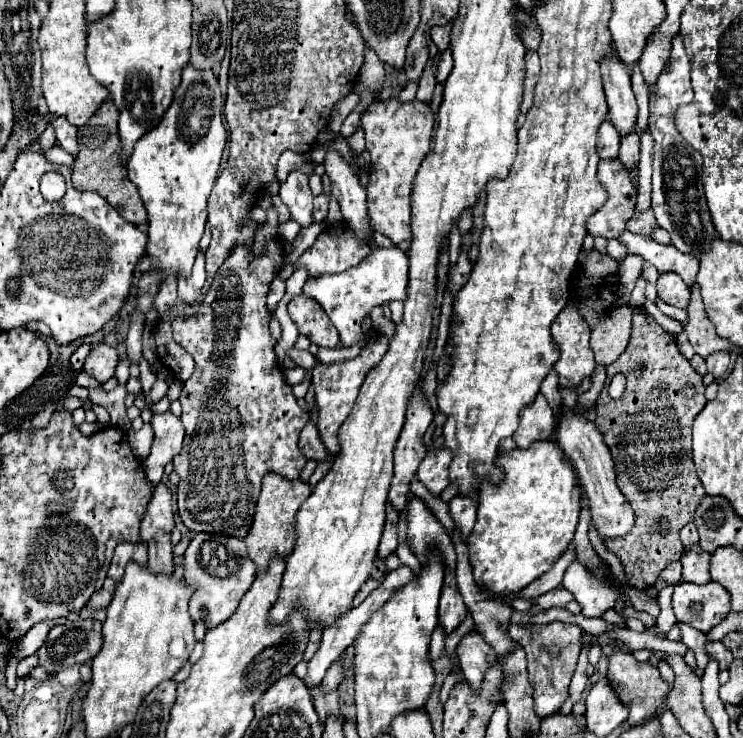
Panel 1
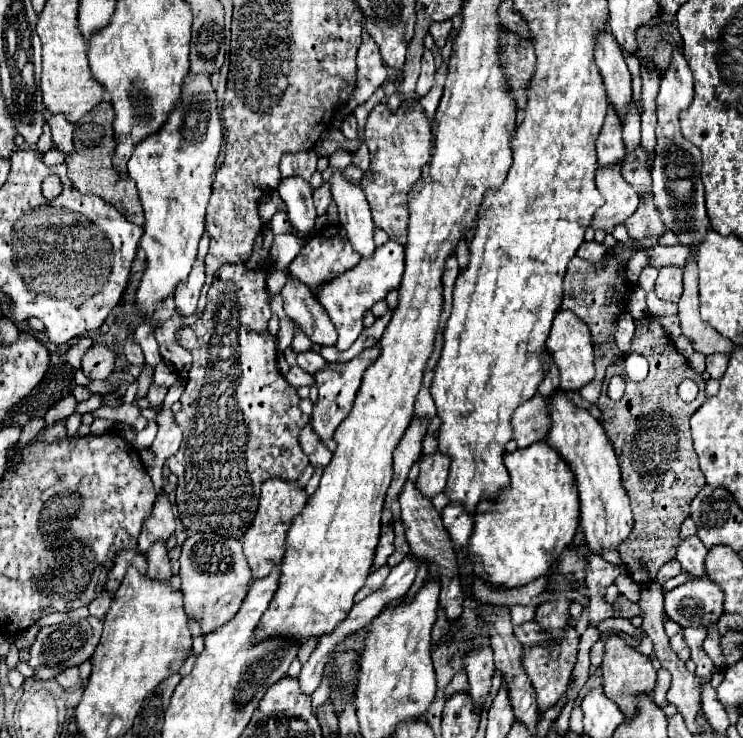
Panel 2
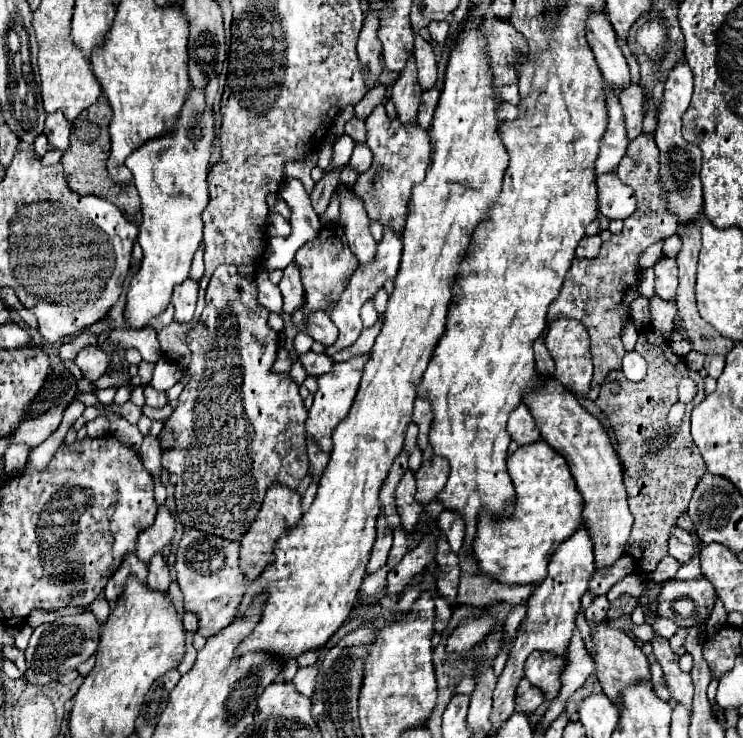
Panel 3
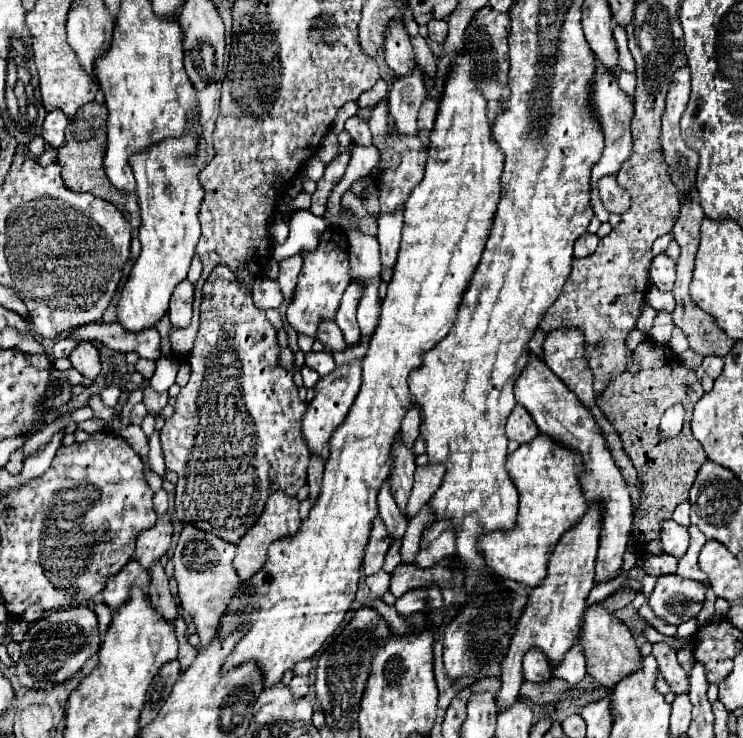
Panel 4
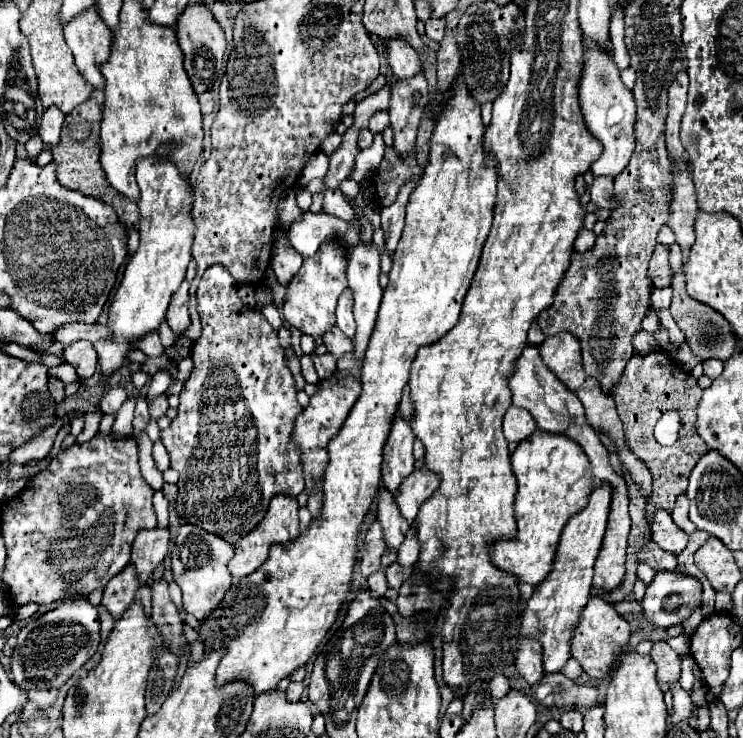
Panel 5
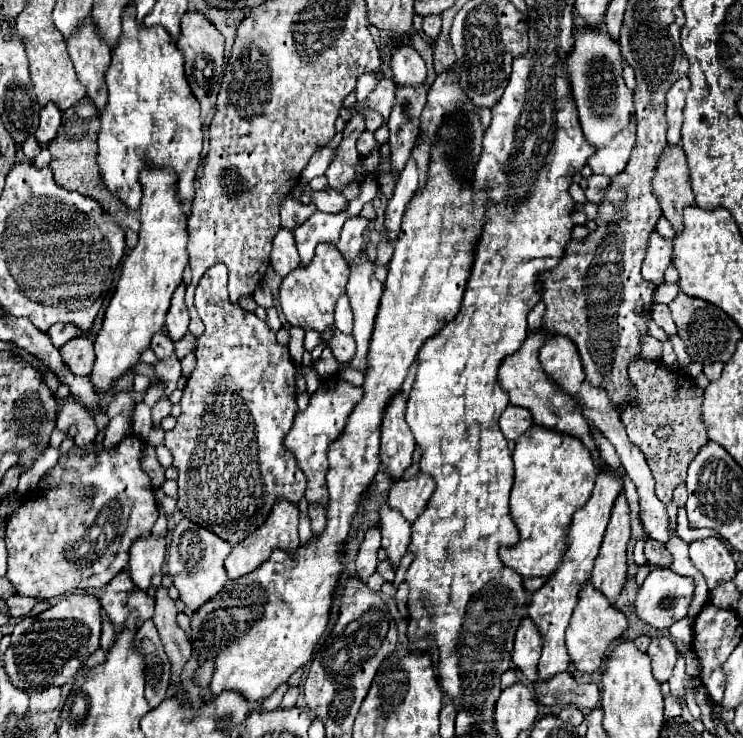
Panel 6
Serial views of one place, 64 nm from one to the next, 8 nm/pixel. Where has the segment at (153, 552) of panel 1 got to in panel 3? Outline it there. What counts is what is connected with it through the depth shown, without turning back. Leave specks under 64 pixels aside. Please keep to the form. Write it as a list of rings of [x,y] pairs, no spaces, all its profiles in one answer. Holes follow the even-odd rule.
[[[156,554],[156,558],[152,558],[152,562],[148,564],[148,586],[150,590],[162,592],[164,596],[168,594],[168,586],[170,586],[170,574],[168,574],[168,566],[164,562],[162,554]]]

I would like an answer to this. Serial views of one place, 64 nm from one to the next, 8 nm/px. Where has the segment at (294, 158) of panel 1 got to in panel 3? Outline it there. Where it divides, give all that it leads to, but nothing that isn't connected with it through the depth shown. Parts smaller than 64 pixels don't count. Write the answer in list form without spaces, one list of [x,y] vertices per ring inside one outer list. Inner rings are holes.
[[[308,154],[308,156],[304,156],[302,160],[286,162],[284,172],[286,172],[286,176],[292,176],[292,178],[298,178],[300,182],[304,182],[306,190],[312,192],[312,188],[314,188],[314,180],[310,178],[310,170],[312,170],[312,166],[316,166],[316,160],[318,160],[316,154]]]

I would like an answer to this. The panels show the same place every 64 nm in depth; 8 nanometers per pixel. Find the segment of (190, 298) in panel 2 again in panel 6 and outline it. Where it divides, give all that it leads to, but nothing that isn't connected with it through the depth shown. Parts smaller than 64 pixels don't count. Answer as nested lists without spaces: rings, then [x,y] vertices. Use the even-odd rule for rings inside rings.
[[[178,286],[174,290],[172,304],[170,304],[170,310],[166,316],[166,330],[168,330],[170,340],[178,342],[184,338],[184,334],[188,332],[188,320],[190,318],[188,318],[188,310],[184,304],[184,286]]]

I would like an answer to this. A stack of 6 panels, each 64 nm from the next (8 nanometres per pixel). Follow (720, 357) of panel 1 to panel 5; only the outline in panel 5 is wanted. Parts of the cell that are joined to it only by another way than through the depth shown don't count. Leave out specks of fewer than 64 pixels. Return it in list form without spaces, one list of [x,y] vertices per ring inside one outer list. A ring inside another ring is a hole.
[[[708,360],[708,362],[702,362],[704,364],[704,374],[708,376],[708,378],[718,378],[720,374],[722,374],[722,364],[724,362],[720,362],[720,360]]]

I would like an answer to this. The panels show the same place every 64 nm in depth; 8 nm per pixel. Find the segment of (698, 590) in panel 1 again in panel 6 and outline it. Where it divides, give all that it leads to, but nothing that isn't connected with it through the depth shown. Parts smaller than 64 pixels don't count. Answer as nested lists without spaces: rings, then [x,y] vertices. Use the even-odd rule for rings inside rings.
[[[654,568],[648,578],[644,580],[644,584],[636,590],[636,600],[634,600],[634,612],[640,620],[644,620],[646,624],[654,626],[654,628],[670,628],[676,620],[686,616],[688,604],[692,600],[692,592],[694,592],[694,580],[680,576],[676,572],[672,572],[670,568]]]

